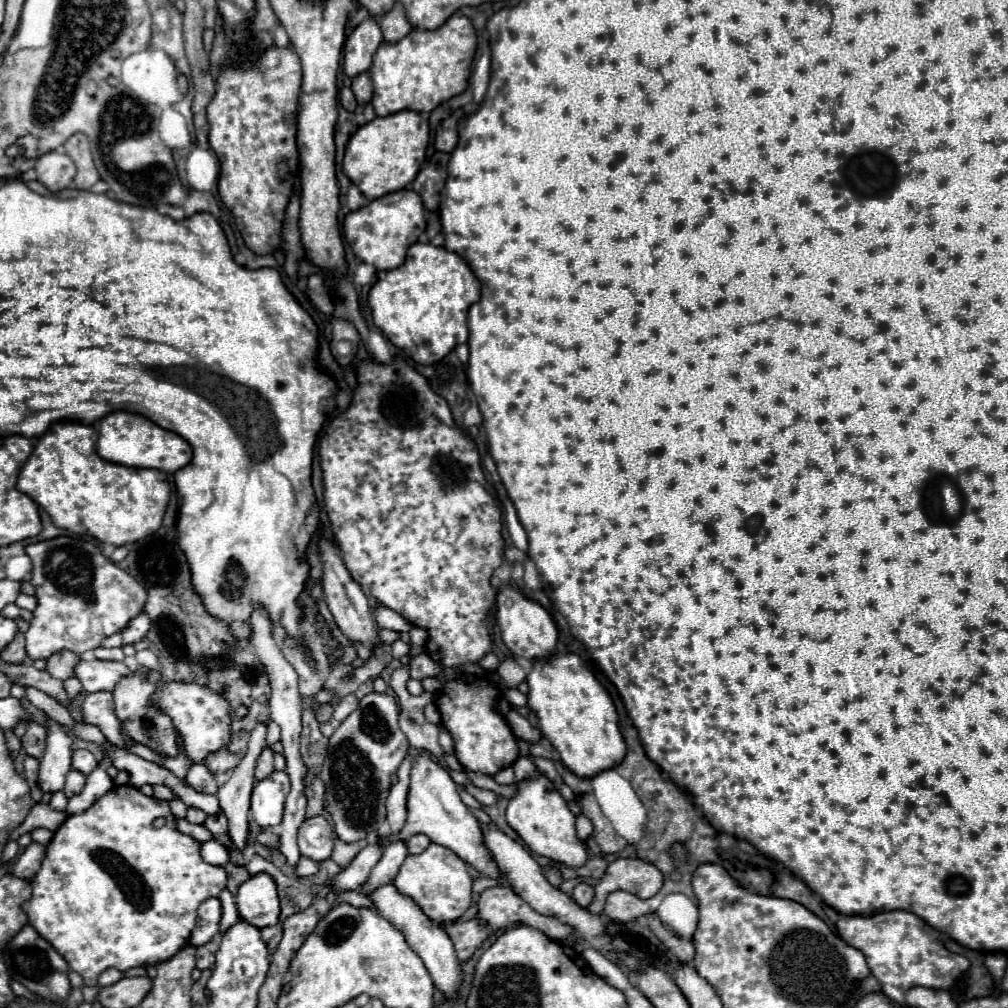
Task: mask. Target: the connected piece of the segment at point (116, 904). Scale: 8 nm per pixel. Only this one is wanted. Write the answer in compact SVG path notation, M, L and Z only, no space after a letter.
M115 786L113 790L109 790L105 796L101 796L89 810L81 812L81 814L71 814L61 826L59 830L53 834L49 846L47 846L47 854L41 862L39 872L31 878L31 886L33 886L33 898L23 904L27 916L29 916L29 924L67 960L69 968L79 972L85 980L87 986L95 986L97 978L103 970L107 968L117 968L121 972L133 968L133 966L149 966L149 964L159 964L169 960L173 954L177 954L191 936L191 930L195 926L197 920L197 908L201 902L217 896L223 888L225 888L227 876L225 870L221 866L213 866L203 862L201 858L201 842L193 840L191 836L179 832L175 816L169 808L169 802L165 800L157 800L153 796L145 796L141 794L137 788L133 786Z

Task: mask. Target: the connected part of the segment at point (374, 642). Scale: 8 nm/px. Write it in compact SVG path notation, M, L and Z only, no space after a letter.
M321 540L319 542L319 552L321 552L321 562L323 562L323 590L325 590L325 602L337 622L337 626L341 628L341 632L351 640L351 642L359 642L365 644L367 648L375 650L377 646L381 646L379 640L379 628L373 620L371 614L371 606L369 606L369 598L363 594L361 586L351 578L349 570L345 568L345 564L341 562L341 558L337 556L337 550L331 542Z

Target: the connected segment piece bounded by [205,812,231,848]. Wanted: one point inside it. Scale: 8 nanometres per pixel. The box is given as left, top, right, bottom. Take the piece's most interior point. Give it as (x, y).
(217, 823)

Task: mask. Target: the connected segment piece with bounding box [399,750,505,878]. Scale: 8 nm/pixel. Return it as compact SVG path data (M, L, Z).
M419 750L413 758L411 768L411 788L407 798L407 822L401 830L401 840L407 840L413 834L427 834L435 844L451 848L461 860L471 864L475 870L479 870L487 878L503 878L505 872L499 870L497 862L493 860L493 854L489 852L485 840L483 840L483 828L477 816L463 804L457 792L457 784L449 776L449 772L433 760L433 754L429 750Z

